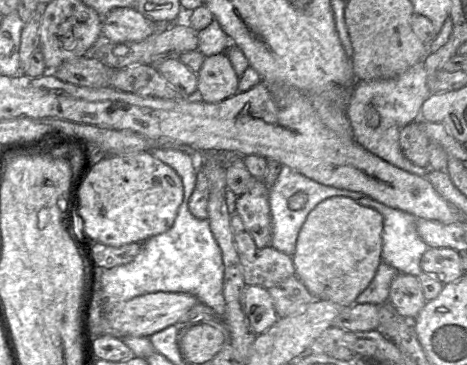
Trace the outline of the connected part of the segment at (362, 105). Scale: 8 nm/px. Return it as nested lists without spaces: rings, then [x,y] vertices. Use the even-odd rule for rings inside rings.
[[[420,62],[396,77],[355,81],[345,108],[354,140],[360,146],[388,163],[420,176],[426,176],[429,169],[414,164],[404,156],[399,136],[401,129],[419,119],[421,107],[431,95],[426,79],[427,71],[423,62]]]

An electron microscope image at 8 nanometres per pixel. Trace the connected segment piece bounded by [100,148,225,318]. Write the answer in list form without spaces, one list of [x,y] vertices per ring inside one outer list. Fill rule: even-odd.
[[[155,148],[150,153],[170,166],[181,178],[183,201],[171,228],[143,242],[141,251],[133,261],[110,269],[103,268],[100,283],[104,313],[116,304],[137,296],[153,292],[173,292],[195,296],[200,303],[212,308],[222,318],[225,313],[225,300],[222,293],[224,266],[221,251],[208,220],[195,218],[188,209],[197,180],[198,162],[190,150]]]

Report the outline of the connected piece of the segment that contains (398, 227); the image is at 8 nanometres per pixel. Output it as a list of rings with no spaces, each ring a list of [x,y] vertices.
[[[368,196],[356,201],[382,215],[382,261],[393,266],[398,273],[414,276],[422,273],[421,258],[429,246],[418,233],[417,217]]]

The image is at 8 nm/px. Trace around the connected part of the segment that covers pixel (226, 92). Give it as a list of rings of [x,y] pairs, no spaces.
[[[226,53],[204,58],[197,75],[197,95],[206,103],[217,103],[238,92],[236,75]]]

